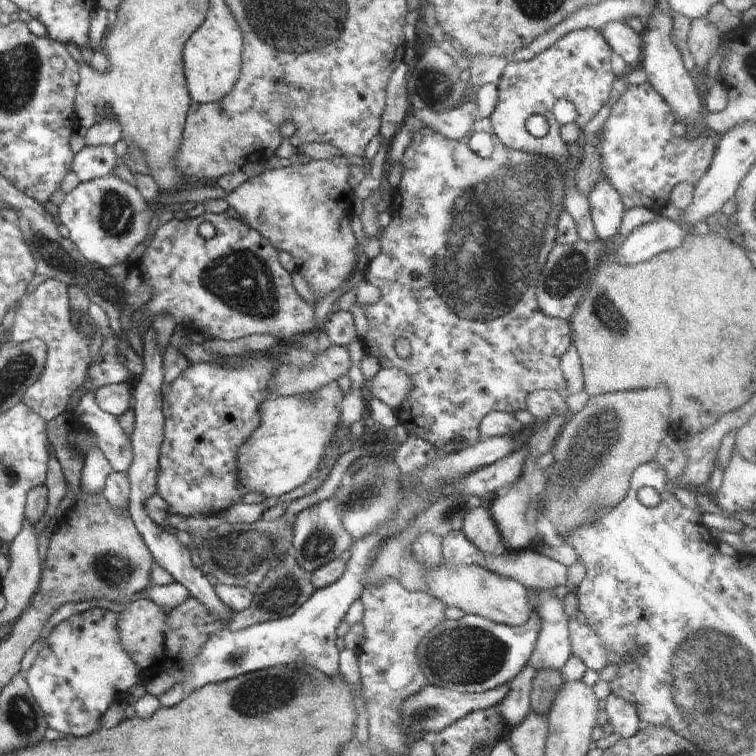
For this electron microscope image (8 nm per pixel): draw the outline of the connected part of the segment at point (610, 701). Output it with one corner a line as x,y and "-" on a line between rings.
612,693
608,695
605,701
601,710
604,711
605,716
601,721
608,725
618,736
628,738
643,727
636,704
628,702
624,698
618,698

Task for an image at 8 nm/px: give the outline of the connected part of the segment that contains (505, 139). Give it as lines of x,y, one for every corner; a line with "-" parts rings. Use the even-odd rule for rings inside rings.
587,27
566,33
547,49
527,61
508,62
508,66
504,68
497,83
498,102
489,116
494,134
504,146
517,151
524,150
530,154
538,154
538,156
546,156
560,164
566,176
563,210
574,218
578,238
584,242
594,241
597,238
590,214
590,204
588,196
576,188
574,170
577,164
573,163
574,148
562,141
560,137
562,124
554,118
552,108
560,98
572,102
578,112
574,123
583,129
609,101
612,83
617,79
612,69
612,52
612,48
608,46
601,32
-
534,114
540,114
548,122
548,133
545,136
534,137
526,129
526,120

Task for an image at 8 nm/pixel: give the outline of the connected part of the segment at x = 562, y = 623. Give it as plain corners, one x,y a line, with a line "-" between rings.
538,591
531,610
536,611
541,620
541,628
537,634
537,641
529,658
529,663
538,670
560,670
572,655
569,640
569,620
564,613
563,602
552,591

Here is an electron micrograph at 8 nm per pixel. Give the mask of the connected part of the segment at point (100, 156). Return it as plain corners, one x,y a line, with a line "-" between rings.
86,145
74,156
70,170
78,176
78,180
89,181
112,174
118,160
114,146

